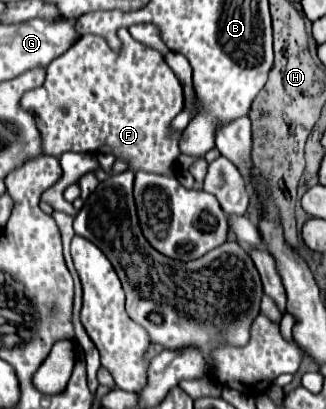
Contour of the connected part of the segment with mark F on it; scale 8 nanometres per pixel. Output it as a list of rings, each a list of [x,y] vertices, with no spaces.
[[[119,29],[121,49],[113,51],[103,37],[83,35],[47,67],[45,85],[31,89],[23,95],[23,109],[31,111],[37,119],[37,129],[43,137],[43,151],[47,155],[59,157],[65,151],[77,153],[111,153],[125,159],[133,171],[149,171],[161,175],[175,175],[175,161],[179,157],[179,133],[169,131],[169,123],[177,113],[183,111],[183,89],[171,67],[165,63],[163,55],[135,41],[127,29]]]

